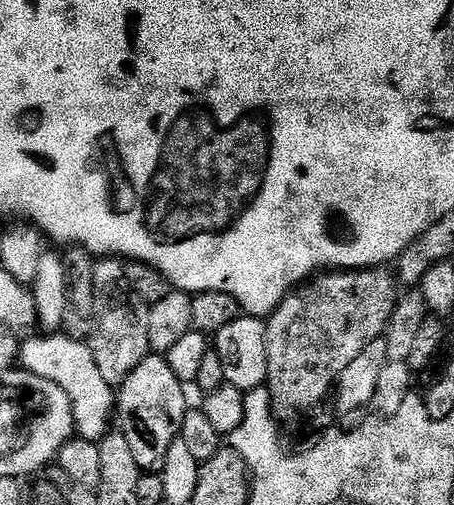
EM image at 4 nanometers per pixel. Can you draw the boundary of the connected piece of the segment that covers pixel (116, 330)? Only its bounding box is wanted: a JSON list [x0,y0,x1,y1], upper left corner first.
[88,257,151,387]

